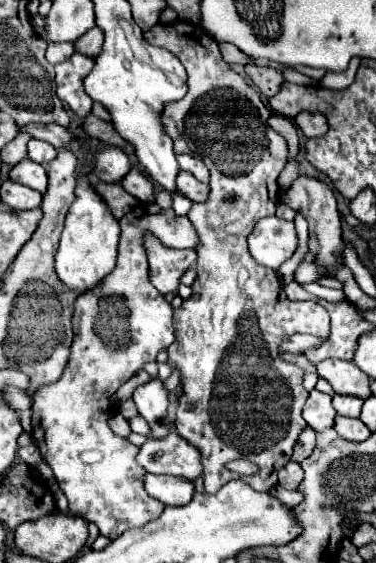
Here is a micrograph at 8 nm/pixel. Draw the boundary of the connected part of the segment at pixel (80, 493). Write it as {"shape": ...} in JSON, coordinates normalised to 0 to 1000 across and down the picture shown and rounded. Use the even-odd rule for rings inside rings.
{"shape":[[[364,364],[343,382],[322,393],[322,428],[311,442],[311,471],[306,478],[269,499],[258,510],[226,517],[199,535],[199,560],[194,560],[194,588],[199,602],[189,613],[189,638],[173,652],[168,670],[114,687],[98,698],[88,719],[88,766],[82,776],[98,787],[114,815],[141,833],[141,844],[157,865],[173,872],[184,886],[184,904],[210,911],[221,922],[253,929],[279,954],[316,954],[338,940],[380,936],[386,929],[418,922],[439,897],[391,879],[380,865],[380,851],[391,837],[364,822],[364,794],[348,790],[338,780],[306,773],[290,758],[290,741],[311,730],[311,719],[295,719],[295,705],[306,694],[343,677],[391,641],[412,641],[418,627],[444,620],[460,609],[460,574],[455,574],[455,538],[396,503],[391,492],[391,446],[380,439],[386,414],[418,421],[439,439],[455,442],[524,442],[529,425],[503,396],[497,385],[476,385],[460,371],[428,371],[418,364]],[[242,801],[242,819],[221,815],[221,805]]]}

